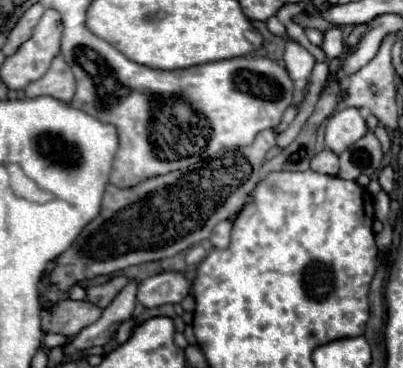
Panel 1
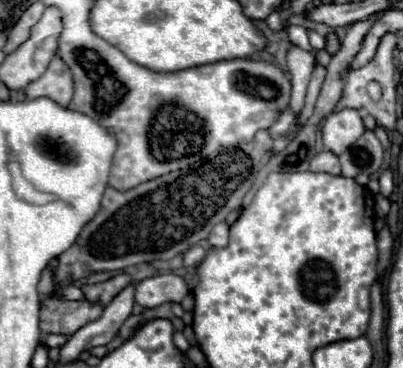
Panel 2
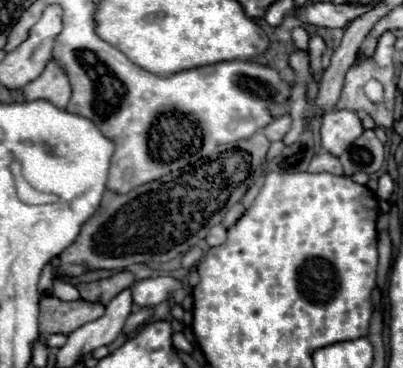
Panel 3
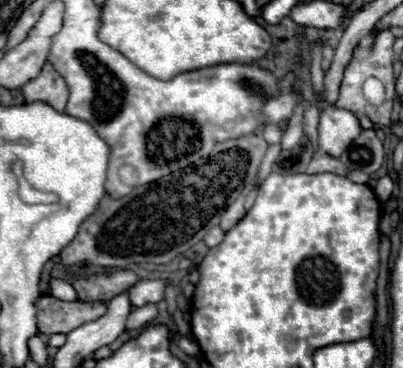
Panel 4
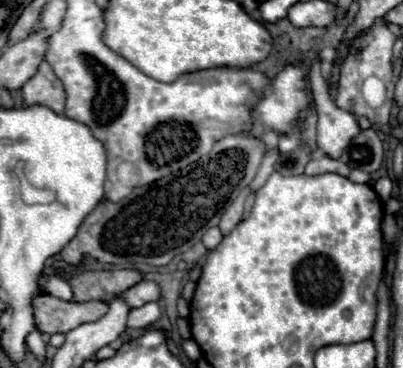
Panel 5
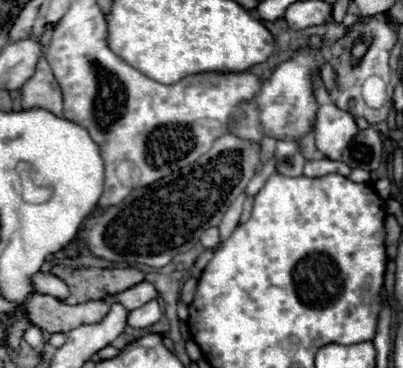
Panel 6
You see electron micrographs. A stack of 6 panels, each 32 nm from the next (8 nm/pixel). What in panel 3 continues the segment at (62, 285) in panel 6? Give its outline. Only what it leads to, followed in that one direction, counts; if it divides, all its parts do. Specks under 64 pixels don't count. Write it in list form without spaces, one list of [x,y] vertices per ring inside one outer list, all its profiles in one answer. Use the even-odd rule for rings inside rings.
[[[54,280],[54,292],[52,294],[60,300],[80,300],[78,288],[74,284],[62,282],[62,280]]]

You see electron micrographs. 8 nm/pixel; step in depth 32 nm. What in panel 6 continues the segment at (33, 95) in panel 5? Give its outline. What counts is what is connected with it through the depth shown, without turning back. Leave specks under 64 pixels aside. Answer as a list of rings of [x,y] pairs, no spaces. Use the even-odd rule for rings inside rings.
[[[42,58],[34,76],[22,86],[22,108],[48,108],[50,112],[56,112],[56,116],[62,116],[62,104],[64,98],[60,84],[54,78],[46,58]]]

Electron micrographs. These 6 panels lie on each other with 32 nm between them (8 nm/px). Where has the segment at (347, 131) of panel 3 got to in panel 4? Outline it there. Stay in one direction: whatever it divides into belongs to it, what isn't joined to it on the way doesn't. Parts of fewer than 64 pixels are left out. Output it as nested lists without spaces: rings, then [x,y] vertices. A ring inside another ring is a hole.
[[[324,106],[320,112],[318,144],[330,156],[340,156],[356,136],[360,136],[362,126],[356,114],[340,110],[334,106]]]

